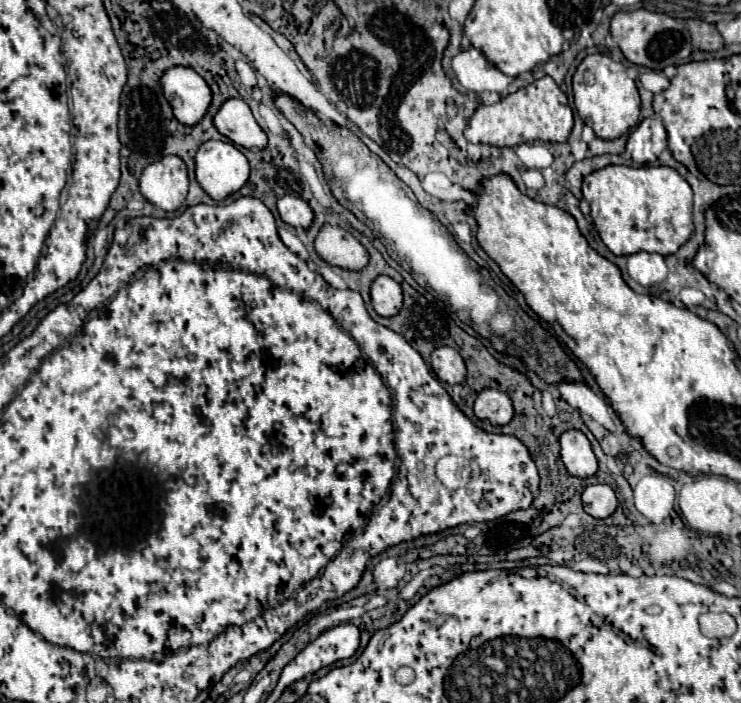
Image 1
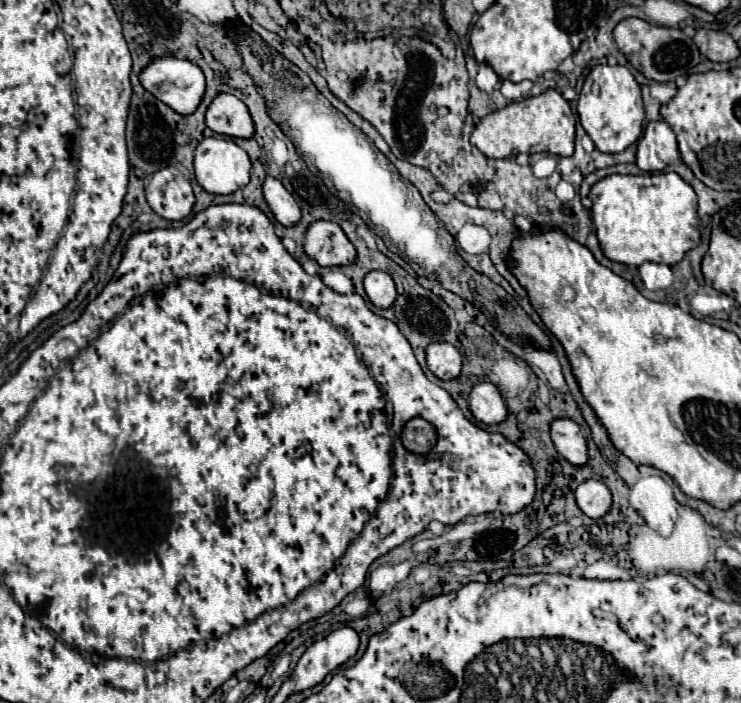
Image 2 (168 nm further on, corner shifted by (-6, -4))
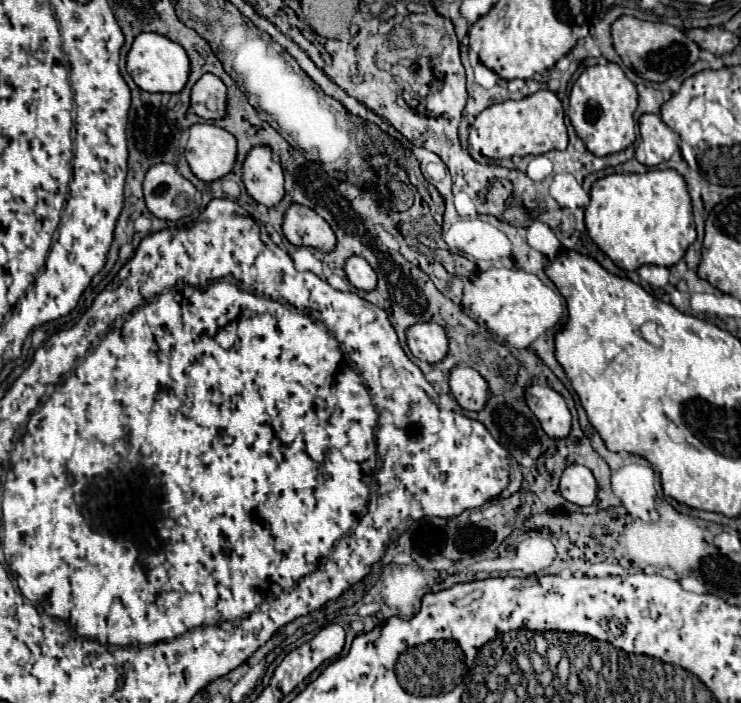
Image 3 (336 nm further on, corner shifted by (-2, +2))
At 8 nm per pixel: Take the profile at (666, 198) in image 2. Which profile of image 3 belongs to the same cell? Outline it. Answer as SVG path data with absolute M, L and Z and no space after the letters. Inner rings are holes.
M648 170L644 174L610 174L610 176L604 176L600 180L596 180L592 184L592 190L590 190L590 204L586 208L586 230L592 238L592 242L622 270L638 270L640 266L644 264L656 264L656 266L674 266L682 260L686 248L696 240L696 228L694 228L694 220L692 220L692 204L690 204L690 194L688 194L688 188L686 188L686 182L684 178L676 172L676 170Z

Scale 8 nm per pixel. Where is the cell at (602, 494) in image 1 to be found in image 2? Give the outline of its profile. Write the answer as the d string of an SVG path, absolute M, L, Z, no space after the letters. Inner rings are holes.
M586 480L576 490L576 502L580 510L590 518L602 518L612 508L612 494L598 480Z

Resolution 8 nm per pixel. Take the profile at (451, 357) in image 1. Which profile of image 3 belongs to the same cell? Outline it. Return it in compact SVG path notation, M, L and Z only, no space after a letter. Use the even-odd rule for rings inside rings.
M436 322L412 324L406 330L406 344L408 344L414 358L424 360L428 364L440 362L448 352L446 332Z

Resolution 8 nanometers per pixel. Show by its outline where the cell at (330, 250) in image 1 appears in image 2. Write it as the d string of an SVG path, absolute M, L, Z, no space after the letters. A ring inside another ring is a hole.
M318 220L304 236L306 254L320 266L348 266L356 262L356 248L336 222Z

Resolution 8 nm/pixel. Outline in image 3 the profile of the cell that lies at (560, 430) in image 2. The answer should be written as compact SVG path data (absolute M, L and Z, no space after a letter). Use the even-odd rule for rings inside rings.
M532 382L526 386L526 404L550 438L566 438L570 434L570 410L554 388Z

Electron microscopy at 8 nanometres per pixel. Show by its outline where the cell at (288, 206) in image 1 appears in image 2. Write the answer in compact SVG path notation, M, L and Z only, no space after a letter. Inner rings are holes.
M266 178L264 182L264 198L282 226L294 226L302 220L302 210L294 196L282 186L276 178Z

